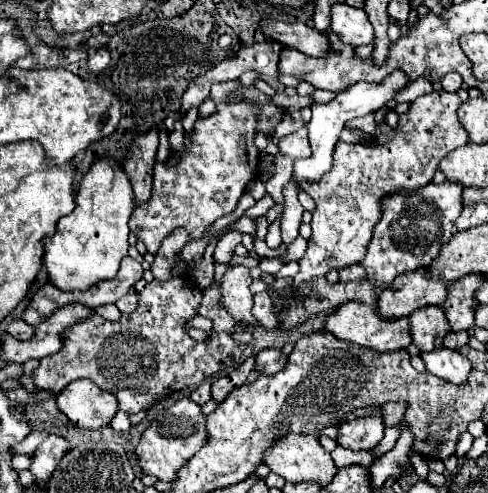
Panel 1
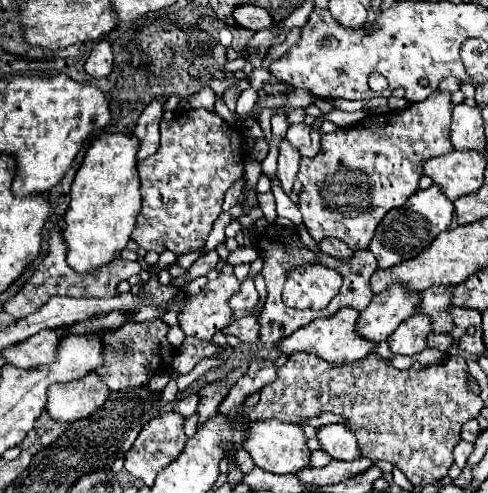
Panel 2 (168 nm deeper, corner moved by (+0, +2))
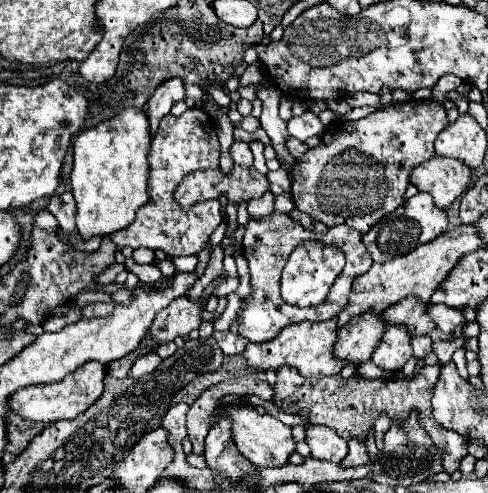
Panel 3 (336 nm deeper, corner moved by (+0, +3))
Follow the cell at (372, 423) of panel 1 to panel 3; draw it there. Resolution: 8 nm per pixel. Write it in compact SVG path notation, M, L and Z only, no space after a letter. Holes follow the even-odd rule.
M314 424L308 426L306 444L310 446L310 456L328 460L334 464L338 464L348 452L346 440L342 440L342 436L338 436L338 432L332 432L326 426L314 426Z

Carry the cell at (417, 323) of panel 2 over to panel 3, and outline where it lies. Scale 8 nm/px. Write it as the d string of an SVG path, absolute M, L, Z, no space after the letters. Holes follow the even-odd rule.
M392 324L386 328L380 346L376 348L372 360L390 372L402 370L402 366L412 358L412 336L404 324Z

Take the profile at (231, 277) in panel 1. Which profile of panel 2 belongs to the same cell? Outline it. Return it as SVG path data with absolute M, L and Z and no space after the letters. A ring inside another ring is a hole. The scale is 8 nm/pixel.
M220 273L216 281L188 299L188 303L178 313L180 329L196 339L210 339L216 331L230 325L232 309L228 299L240 291L240 283L234 275Z

